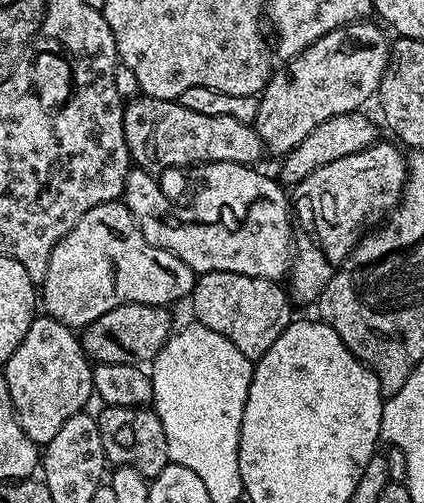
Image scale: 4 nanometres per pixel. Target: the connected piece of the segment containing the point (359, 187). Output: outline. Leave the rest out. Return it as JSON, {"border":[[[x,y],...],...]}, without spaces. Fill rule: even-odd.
{"border":[[[394,142],[391,143],[385,143],[381,147],[373,145],[366,151],[341,157],[317,169],[308,179],[294,184],[293,211],[297,216],[298,226],[300,223],[301,226],[307,227],[312,223],[316,227],[315,243],[323,258],[332,265],[344,262],[347,239],[358,233],[359,226],[374,211],[379,211],[382,207],[394,208],[403,194],[403,187],[407,182],[405,161],[399,153],[400,148]],[[314,195],[327,195],[327,200],[319,207],[318,201],[311,199]]]}

